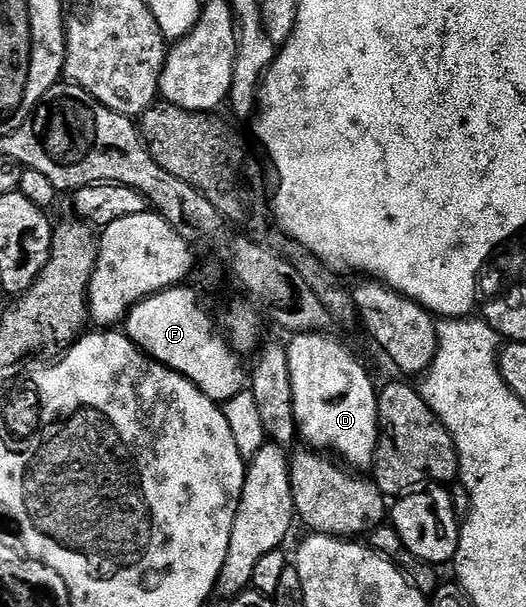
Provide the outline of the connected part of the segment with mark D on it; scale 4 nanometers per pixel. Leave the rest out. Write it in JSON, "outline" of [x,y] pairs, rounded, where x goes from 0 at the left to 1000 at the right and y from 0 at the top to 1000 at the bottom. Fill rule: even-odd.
{"outline":[[[612,545],[605,547],[570,547],[567,550],[555,552],[551,555],[553,562],[544,562],[542,572],[546,577],[546,588],[549,590],[549,616],[553,618],[553,628],[557,629],[557,675],[561,677],[561,687],[565,689],[565,702],[568,703],[568,718],[572,720],[572,725],[578,725],[582,736],[591,741],[620,741],[624,746],[635,748],[662,773],[667,774],[698,774],[707,769],[713,763],[713,743],[717,741],[717,735],[721,733],[721,654],[717,651],[717,633],[711,633],[709,628],[705,628],[707,614],[700,611],[696,613],[694,608],[690,608],[690,600],[686,595],[681,593],[679,588],[673,586],[671,582],[665,580],[663,575],[658,573],[652,567],[643,567],[641,562],[635,560],[633,555],[622,554],[629,550],[616,550]]]}

